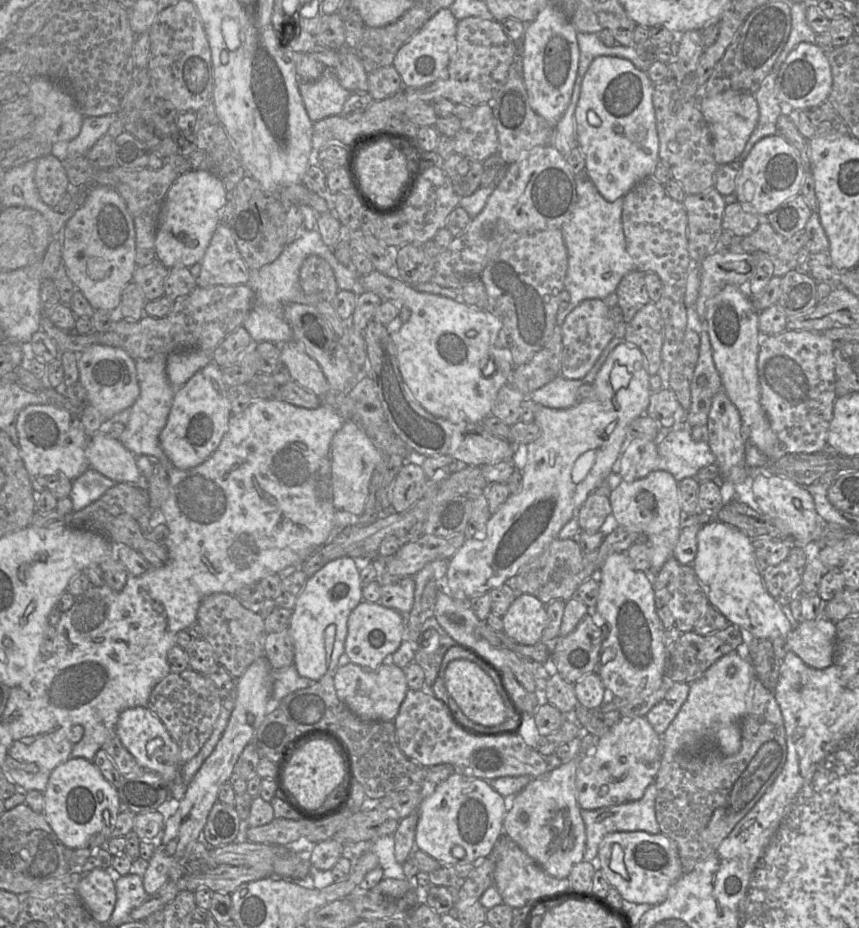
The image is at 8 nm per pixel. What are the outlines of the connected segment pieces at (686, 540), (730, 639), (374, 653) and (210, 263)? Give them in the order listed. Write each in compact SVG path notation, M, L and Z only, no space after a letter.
M697 512L684 516L679 539L672 556L681 565L692 565L697 553L697 533L705 523L712 520L713 513Z
M728 624L723 630L708 635L699 635L694 630L682 633L673 651L668 655L666 681L691 684L700 679L707 669L722 656L737 650L742 643L739 627Z
M362 600L350 613L345 640L345 654L351 663L368 670L376 670L382 663L389 661L391 655L400 647L404 634L403 616L381 604Z
M222 224L216 227L200 265L197 285L202 288L244 285L250 277L230 227Z

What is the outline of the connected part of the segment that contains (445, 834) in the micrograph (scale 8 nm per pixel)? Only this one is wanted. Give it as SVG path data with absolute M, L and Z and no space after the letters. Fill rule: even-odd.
M454 772L439 783L434 793L418 806L418 823L415 847L437 861L455 866L478 864L490 856L503 833L503 822L507 813L505 797L480 778L469 778ZM461 846L466 854L458 859L452 856L452 849Z

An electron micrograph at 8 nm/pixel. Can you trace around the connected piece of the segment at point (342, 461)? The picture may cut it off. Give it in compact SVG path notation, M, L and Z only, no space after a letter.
M347 419L332 438L330 444L330 486L332 503L336 510L343 510L361 516L369 494L372 474L381 460L381 452L373 445L362 427Z

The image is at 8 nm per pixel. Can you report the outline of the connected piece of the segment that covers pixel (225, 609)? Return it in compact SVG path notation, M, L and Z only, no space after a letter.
M213 593L206 596L198 607L196 622L203 630L203 639L211 645L218 664L235 679L242 676L256 659L265 655L267 632L264 619L243 607L233 595Z

